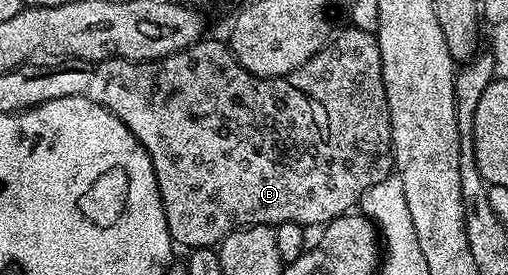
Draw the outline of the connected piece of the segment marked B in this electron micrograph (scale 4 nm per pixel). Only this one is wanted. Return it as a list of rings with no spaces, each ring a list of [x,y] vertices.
[[[347,28],[348,30],[339,29],[337,33],[331,37],[330,41],[318,50],[313,56],[304,63],[300,68],[296,68],[287,74],[281,74],[275,78],[258,78],[252,72],[248,72],[237,62],[230,52],[230,47],[225,41],[217,42],[216,39],[207,37],[201,42],[194,42],[188,48],[184,48],[175,54],[169,54],[163,58],[154,58],[151,62],[129,62],[123,58],[109,58],[95,65],[92,72],[92,84],[88,84],[86,94],[96,104],[100,104],[104,108],[108,108],[108,112],[115,114],[124,125],[130,129],[132,136],[136,136],[136,140],[140,140],[140,144],[148,152],[148,156],[152,160],[152,168],[156,172],[156,184],[160,188],[160,200],[164,204],[164,216],[168,220],[168,232],[171,238],[179,247],[197,248],[200,246],[217,247],[222,239],[227,238],[233,230],[243,226],[272,226],[278,227],[285,222],[295,222],[307,228],[313,226],[321,227],[323,224],[330,222],[333,218],[339,218],[340,215],[353,211],[359,205],[364,196],[364,192],[368,192],[368,188],[372,188],[372,184],[380,184],[380,180],[384,180],[394,170],[394,145],[392,144],[392,128],[390,127],[390,113],[388,112],[388,100],[384,92],[384,76],[382,75],[382,61],[380,60],[380,44],[378,43],[377,33],[368,31],[360,31],[355,28]]]

